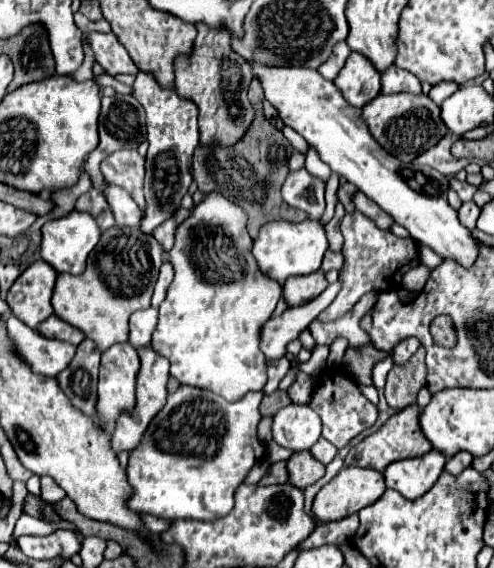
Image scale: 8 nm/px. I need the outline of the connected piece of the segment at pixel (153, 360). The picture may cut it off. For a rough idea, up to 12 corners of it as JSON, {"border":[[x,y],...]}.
{"border":[[140,349],[136,405],[116,419],[116,453],[138,447],[166,405],[170,363]]}

